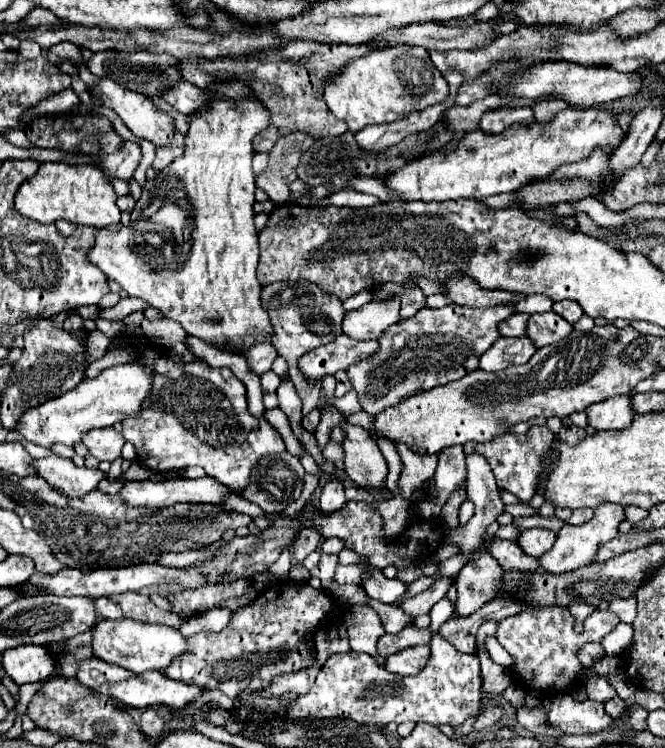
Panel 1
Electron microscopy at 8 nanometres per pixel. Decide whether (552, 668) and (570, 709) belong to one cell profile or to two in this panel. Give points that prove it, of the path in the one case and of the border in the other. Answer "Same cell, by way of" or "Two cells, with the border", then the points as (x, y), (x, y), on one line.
Two cells, with the border (543, 699), (552, 698), (552, 696), (559, 696), (570, 692)

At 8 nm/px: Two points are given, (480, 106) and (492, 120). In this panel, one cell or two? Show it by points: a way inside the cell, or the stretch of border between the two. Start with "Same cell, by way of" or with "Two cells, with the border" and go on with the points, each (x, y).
Two cells, with the border (478, 129), (480, 118), (482, 118), (482, 116), (488, 110), (495, 110), (500, 106), (532, 107)

